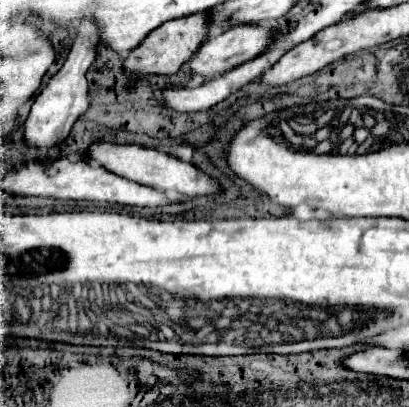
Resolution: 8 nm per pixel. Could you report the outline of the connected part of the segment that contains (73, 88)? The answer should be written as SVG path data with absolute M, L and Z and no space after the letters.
M83 20L77 26L77 40L63 64L63 68L49 80L49 84L39 92L39 96L35 98L29 118L25 122L25 144L31 148L53 148L57 144L61 144L73 124L87 112L89 108L89 94L87 94L87 80L85 80L85 72L91 66L91 62L95 60L95 52L97 52L97 26L91 20Z

